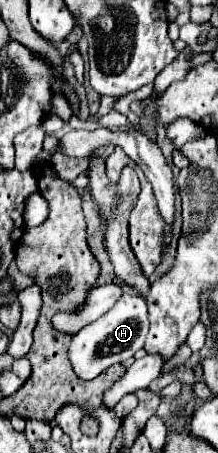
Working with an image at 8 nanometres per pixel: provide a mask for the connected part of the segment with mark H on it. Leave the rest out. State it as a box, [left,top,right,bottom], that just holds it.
[69,295,149,379]

